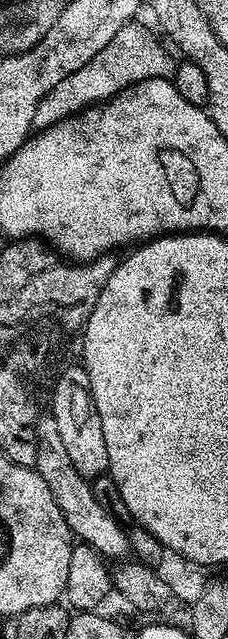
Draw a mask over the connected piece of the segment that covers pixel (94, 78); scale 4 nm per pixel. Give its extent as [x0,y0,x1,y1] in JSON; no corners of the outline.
[37,21,175,123]

